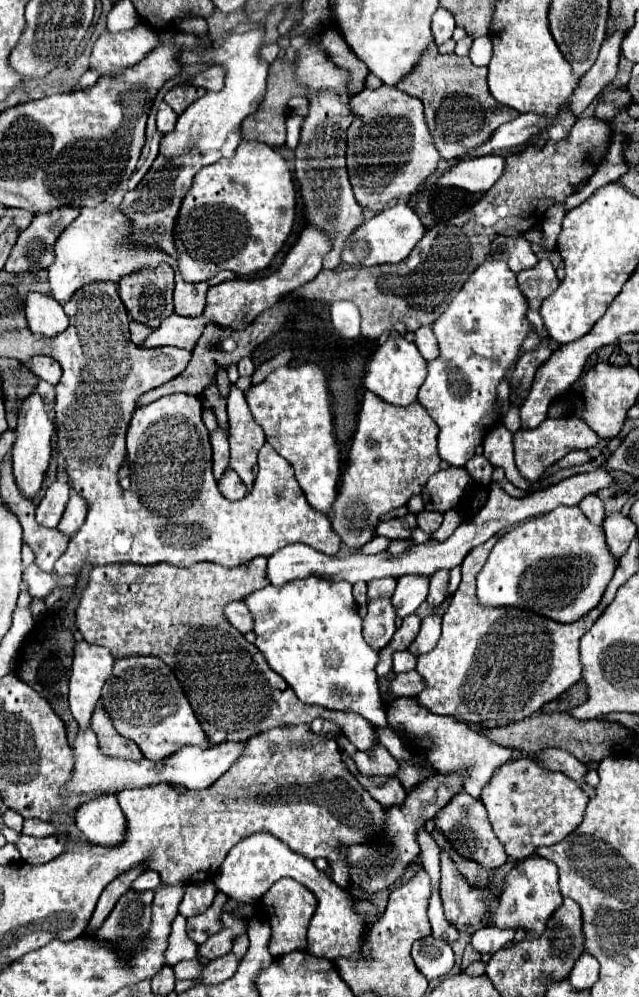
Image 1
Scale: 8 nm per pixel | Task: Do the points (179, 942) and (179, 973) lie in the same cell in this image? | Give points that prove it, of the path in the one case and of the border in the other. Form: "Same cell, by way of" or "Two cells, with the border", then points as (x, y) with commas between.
Two cells, with the border (172, 967), (174, 967), (174, 965), (177, 965), (180, 961), (183, 960), (200, 959)

